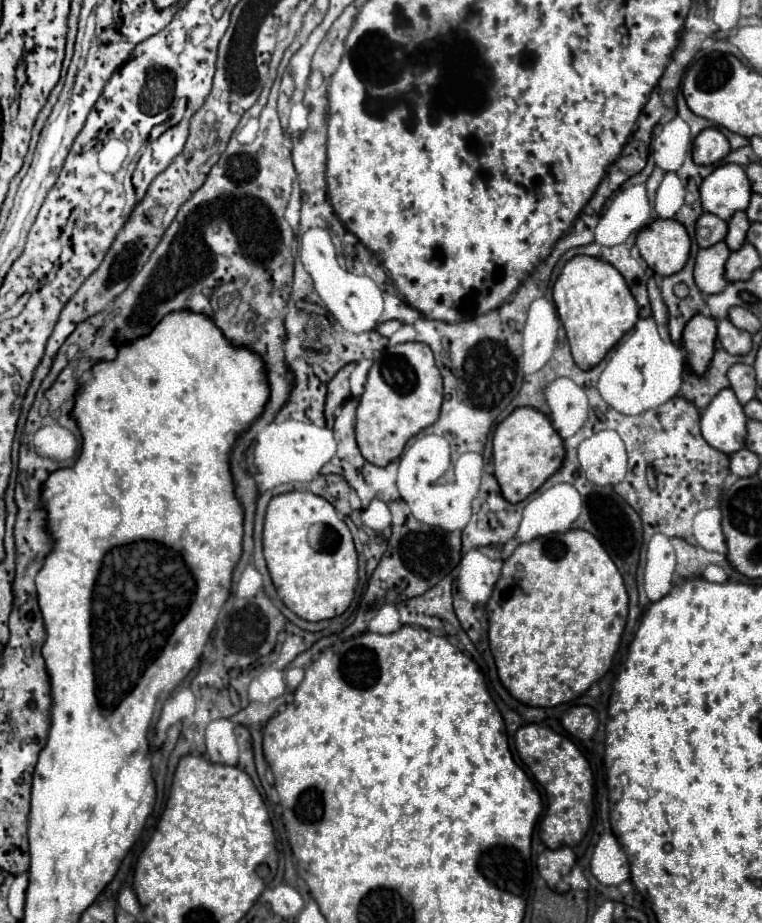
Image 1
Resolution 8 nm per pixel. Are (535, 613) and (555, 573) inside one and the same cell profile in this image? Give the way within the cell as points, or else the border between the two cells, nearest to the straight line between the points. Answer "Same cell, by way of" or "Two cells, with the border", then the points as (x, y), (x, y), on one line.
Same cell, by way of (537, 616), (550, 606)

